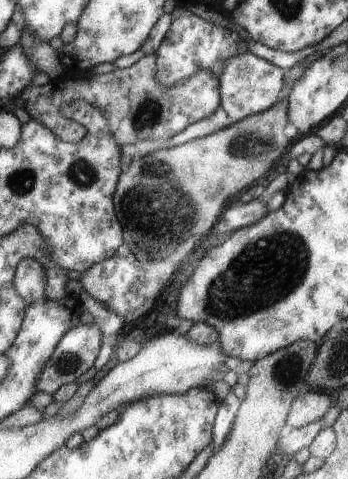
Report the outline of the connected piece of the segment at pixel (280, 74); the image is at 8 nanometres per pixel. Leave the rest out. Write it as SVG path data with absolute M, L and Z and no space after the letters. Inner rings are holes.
M253 53L237 54L235 58L229 60L229 64L225 64L225 70L221 74L221 100L223 101L221 106L225 108L225 112L229 114L234 123L269 110L285 93L286 76L283 68Z

